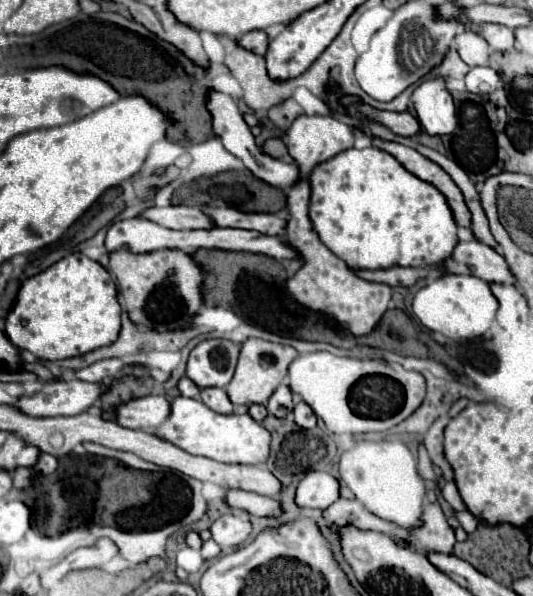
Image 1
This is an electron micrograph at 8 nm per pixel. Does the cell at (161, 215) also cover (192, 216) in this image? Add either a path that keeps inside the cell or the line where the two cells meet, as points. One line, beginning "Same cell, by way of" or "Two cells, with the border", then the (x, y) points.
Same cell, by way of (178, 212)

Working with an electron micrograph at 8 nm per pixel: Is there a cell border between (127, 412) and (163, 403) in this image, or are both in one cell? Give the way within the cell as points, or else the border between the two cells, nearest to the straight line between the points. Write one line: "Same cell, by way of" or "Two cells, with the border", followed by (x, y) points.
Same cell, by way of (140, 414)

